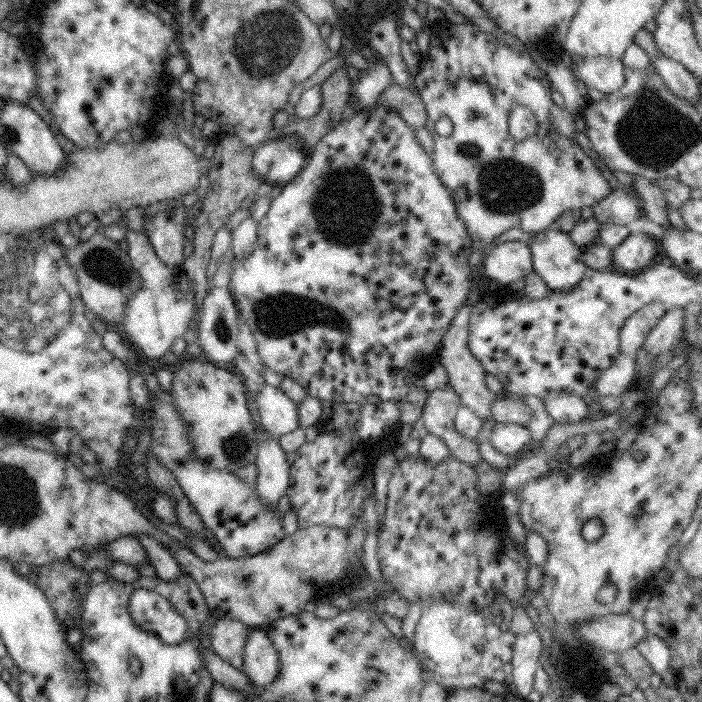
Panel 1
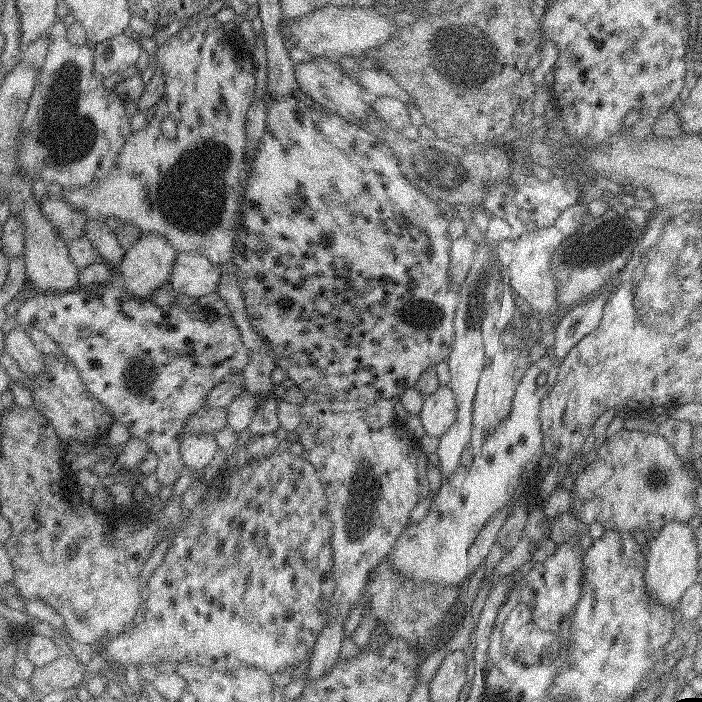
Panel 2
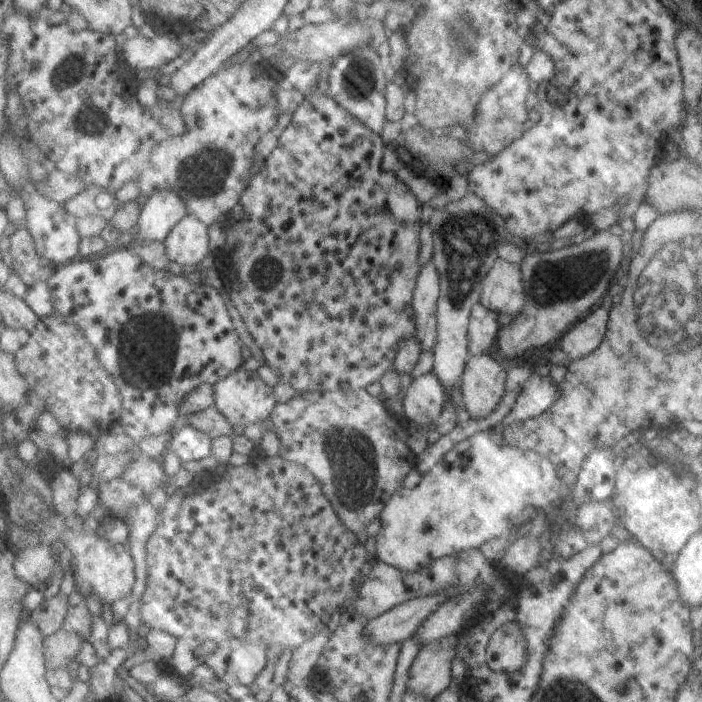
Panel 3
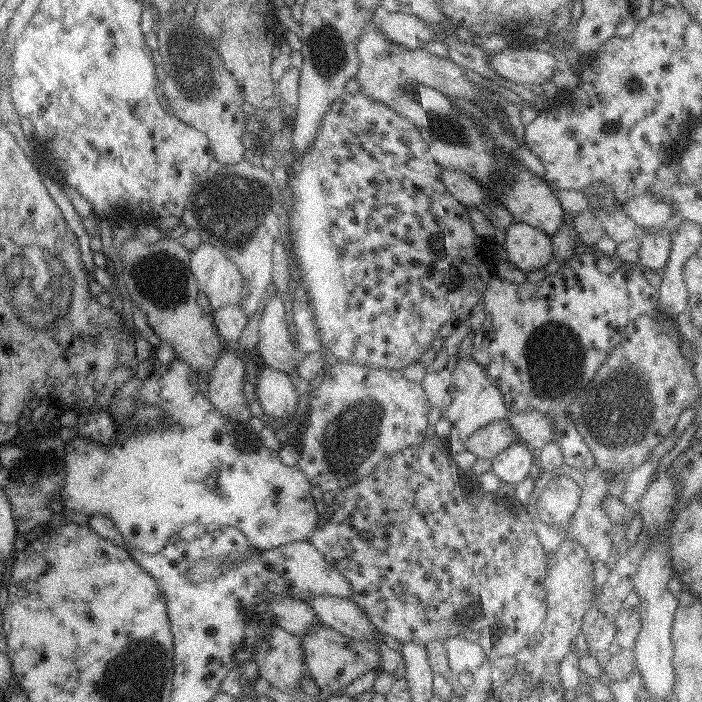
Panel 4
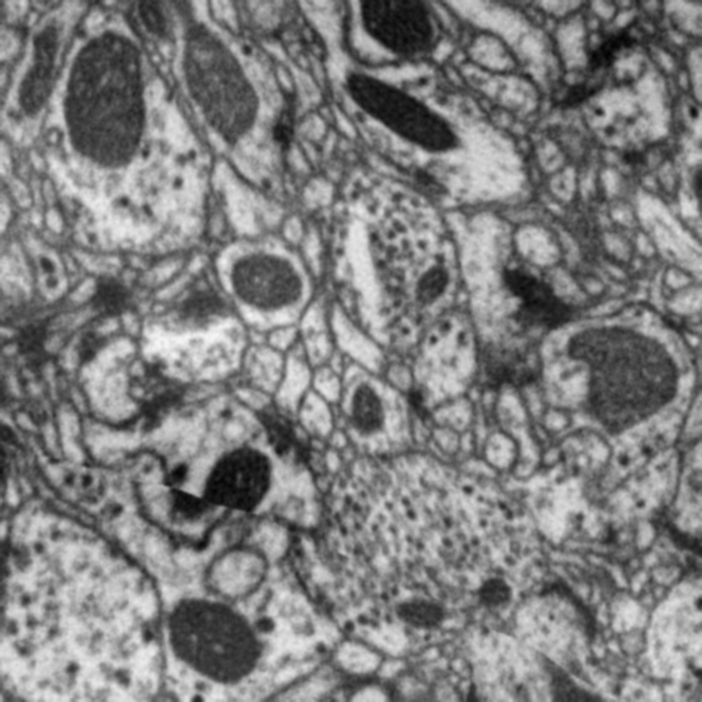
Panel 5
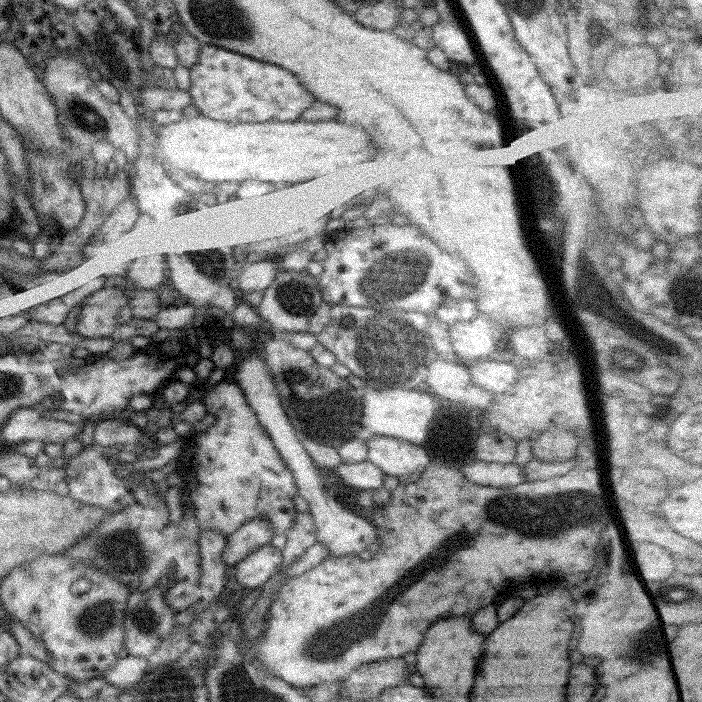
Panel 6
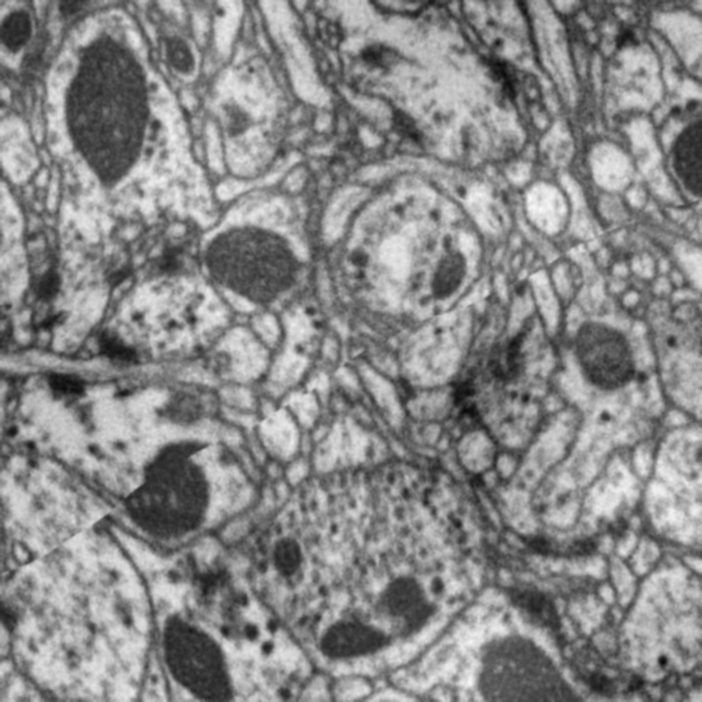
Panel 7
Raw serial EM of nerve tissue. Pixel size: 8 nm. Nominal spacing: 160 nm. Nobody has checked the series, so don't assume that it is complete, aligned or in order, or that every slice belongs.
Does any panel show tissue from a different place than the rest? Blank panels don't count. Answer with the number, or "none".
6

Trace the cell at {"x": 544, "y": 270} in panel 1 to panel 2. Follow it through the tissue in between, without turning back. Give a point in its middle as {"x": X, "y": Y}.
{"x": 147, "y": 269}

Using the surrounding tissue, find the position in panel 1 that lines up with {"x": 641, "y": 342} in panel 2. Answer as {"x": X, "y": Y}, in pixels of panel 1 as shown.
{"x": 50, "y": 366}

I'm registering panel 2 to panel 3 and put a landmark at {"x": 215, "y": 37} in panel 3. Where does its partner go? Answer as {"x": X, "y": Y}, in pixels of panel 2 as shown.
{"x": 190, "y": 26}

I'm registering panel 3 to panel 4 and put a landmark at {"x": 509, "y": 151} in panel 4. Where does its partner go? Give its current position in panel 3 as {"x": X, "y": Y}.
{"x": 198, "y": 135}

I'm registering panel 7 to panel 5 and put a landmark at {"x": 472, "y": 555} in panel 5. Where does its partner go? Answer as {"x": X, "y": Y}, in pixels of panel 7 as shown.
{"x": 431, "y": 565}

